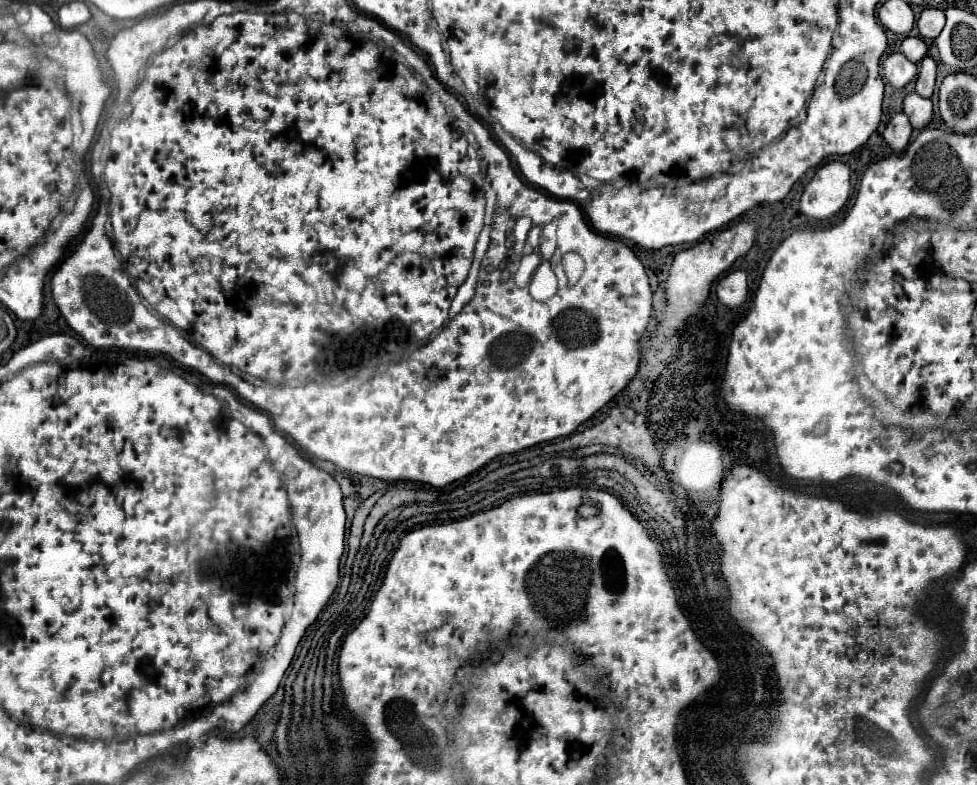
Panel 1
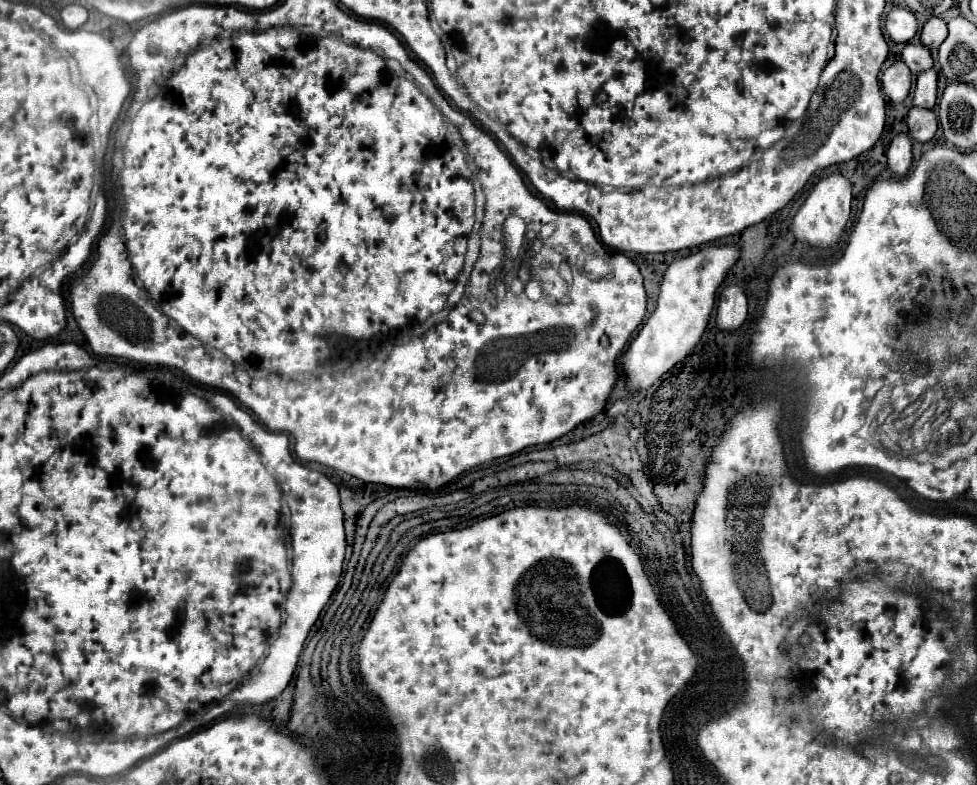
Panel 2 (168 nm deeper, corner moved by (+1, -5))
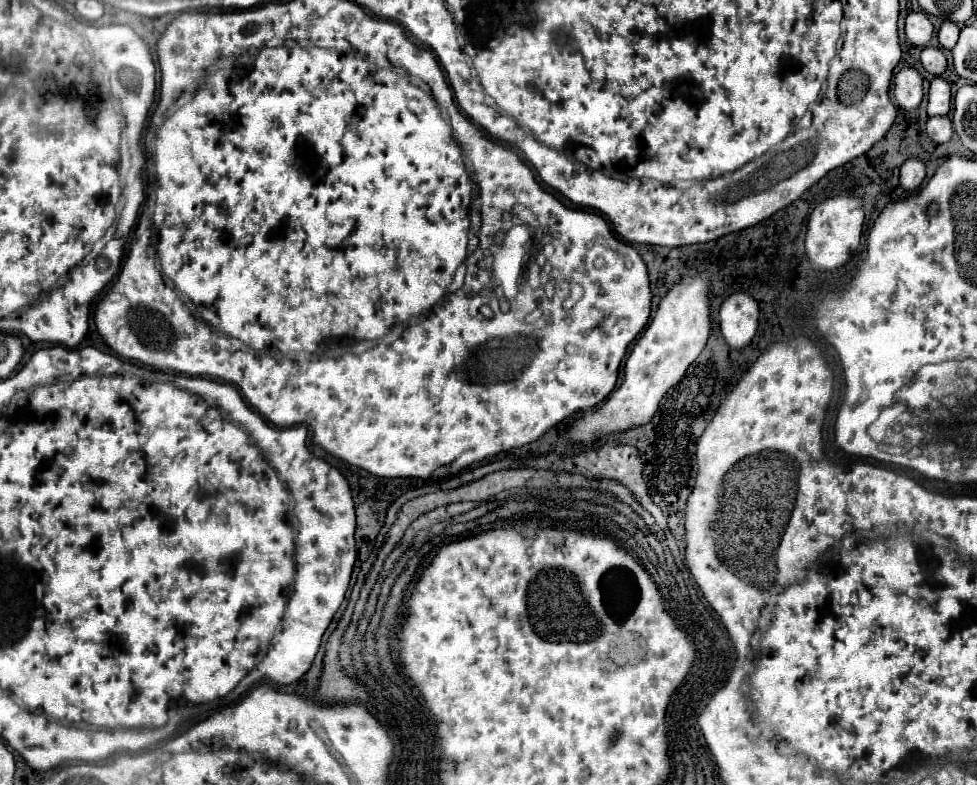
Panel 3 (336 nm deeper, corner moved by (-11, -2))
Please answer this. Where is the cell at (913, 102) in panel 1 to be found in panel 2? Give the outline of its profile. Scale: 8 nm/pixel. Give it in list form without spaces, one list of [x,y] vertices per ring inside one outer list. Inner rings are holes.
[[[910,107],[908,111],[908,133],[912,139],[926,143],[934,137],[938,129],[938,119],[936,113],[930,109],[920,109],[920,107]]]

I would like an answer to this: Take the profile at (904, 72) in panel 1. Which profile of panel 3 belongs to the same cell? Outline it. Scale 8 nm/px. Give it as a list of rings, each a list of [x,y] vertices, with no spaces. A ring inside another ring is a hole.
[[[902,68],[894,78],[894,98],[900,108],[916,110],[924,98],[922,76],[914,68]]]

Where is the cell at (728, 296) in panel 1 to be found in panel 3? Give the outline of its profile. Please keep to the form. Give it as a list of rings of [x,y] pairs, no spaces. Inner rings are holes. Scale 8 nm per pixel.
[[[736,292],[728,296],[718,314],[720,332],[724,336],[724,342],[732,350],[746,348],[758,328],[758,304],[750,294]]]

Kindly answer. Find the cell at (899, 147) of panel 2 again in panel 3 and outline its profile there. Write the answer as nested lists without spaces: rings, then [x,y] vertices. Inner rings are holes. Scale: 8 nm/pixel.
[[[910,158],[902,168],[900,168],[900,186],[908,192],[914,192],[920,188],[922,180],[924,180],[926,172],[924,172],[924,162]]]

